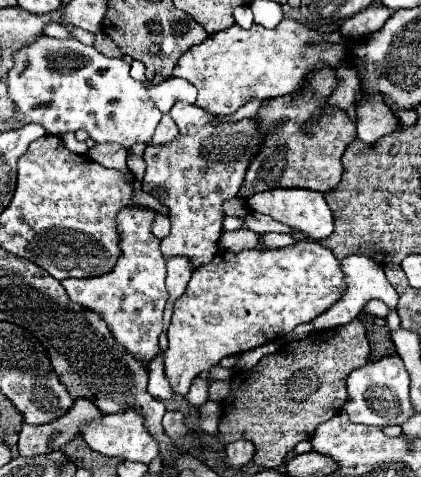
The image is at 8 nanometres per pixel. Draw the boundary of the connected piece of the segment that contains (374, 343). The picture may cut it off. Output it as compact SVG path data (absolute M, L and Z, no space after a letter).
M359 314L359 320L363 322L365 330L367 330L367 340L369 340L369 346L371 346L371 360L377 360L385 354L391 354L393 352L393 342L389 338L389 328L387 328L387 322L373 316L373 314Z

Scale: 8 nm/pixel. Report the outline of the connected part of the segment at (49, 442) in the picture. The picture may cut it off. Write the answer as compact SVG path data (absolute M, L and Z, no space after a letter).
M77 398L73 406L57 420L41 426L31 426L23 422L21 434L19 434L19 454L21 456L39 456L49 454L53 450L59 450L69 440L81 434L81 428L87 422L99 420L105 414L95 406L95 402L87 398Z

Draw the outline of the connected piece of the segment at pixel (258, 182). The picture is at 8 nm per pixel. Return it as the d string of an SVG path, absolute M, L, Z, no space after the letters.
M322 69L308 79L309 87L303 90L303 94L271 98L267 100L267 104L259 108L257 124L263 132L263 144L249 162L243 186L239 190L239 198L247 198L271 188L309 188L317 192L327 192L341 180L341 156L347 144L357 138L357 132L355 132L355 122L347 116L345 110L335 108L333 112L323 112L328 98L335 90L336 82L335 70Z

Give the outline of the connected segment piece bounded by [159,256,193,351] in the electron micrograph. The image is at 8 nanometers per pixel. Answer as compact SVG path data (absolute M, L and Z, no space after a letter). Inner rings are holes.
M173 256L173 258L167 260L167 291L169 299L163 314L164 330L159 338L159 345L162 351L165 351L168 347L166 333L171 321L175 300L185 292L185 286L189 282L191 274L193 274L193 268L191 268L191 260L189 258Z

